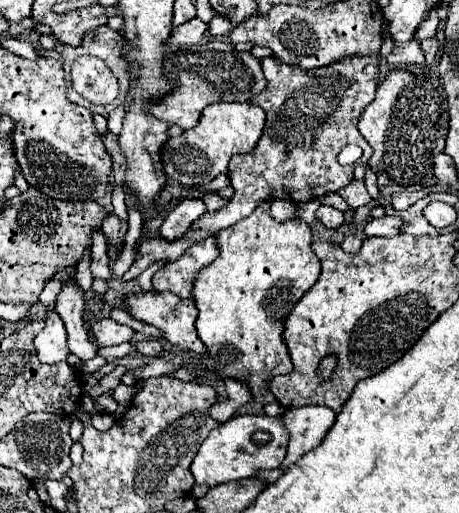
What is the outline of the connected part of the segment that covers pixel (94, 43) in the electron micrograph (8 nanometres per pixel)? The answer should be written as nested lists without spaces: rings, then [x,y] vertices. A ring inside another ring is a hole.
[[[100,26],[100,28],[94,28],[90,32],[86,32],[86,36],[82,36],[82,44],[78,48],[74,46],[62,46],[62,58],[63,69],[65,72],[65,82],[67,87],[67,96],[80,104],[80,106],[86,106],[92,114],[102,114],[104,118],[108,118],[108,114],[122,106],[124,100],[126,100],[126,90],[128,90],[128,62],[124,60],[118,44],[122,44],[122,38],[116,30],[110,30],[108,26]],[[82,54],[92,54],[92,56],[98,56],[106,62],[106,66],[112,70],[112,74],[118,78],[118,86],[120,86],[120,92],[116,96],[116,100],[108,106],[94,106],[90,102],[86,102],[78,92],[72,90],[72,84],[70,84],[70,64],[74,62],[76,56],[82,56]]]

